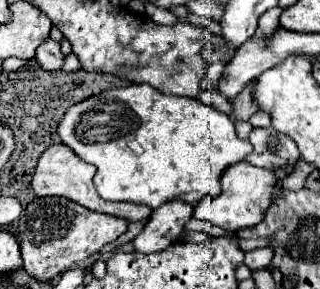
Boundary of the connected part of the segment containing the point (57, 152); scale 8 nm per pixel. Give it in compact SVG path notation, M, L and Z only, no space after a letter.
M50 145L38 157L38 163L34 167L30 185L32 185L32 191L38 197L48 197L48 195L66 197L66 199L72 199L72 201L84 205L86 209L92 209L92 211L98 211L98 213L116 215L116 217L122 217L122 219L128 219L128 221L142 221L142 219L150 217L150 213L152 213L150 207L140 207L138 203L108 203L106 199L100 199L100 195L96 193L94 181L92 181L94 173L96 173L96 167L92 167L90 163L84 163L66 145Z

